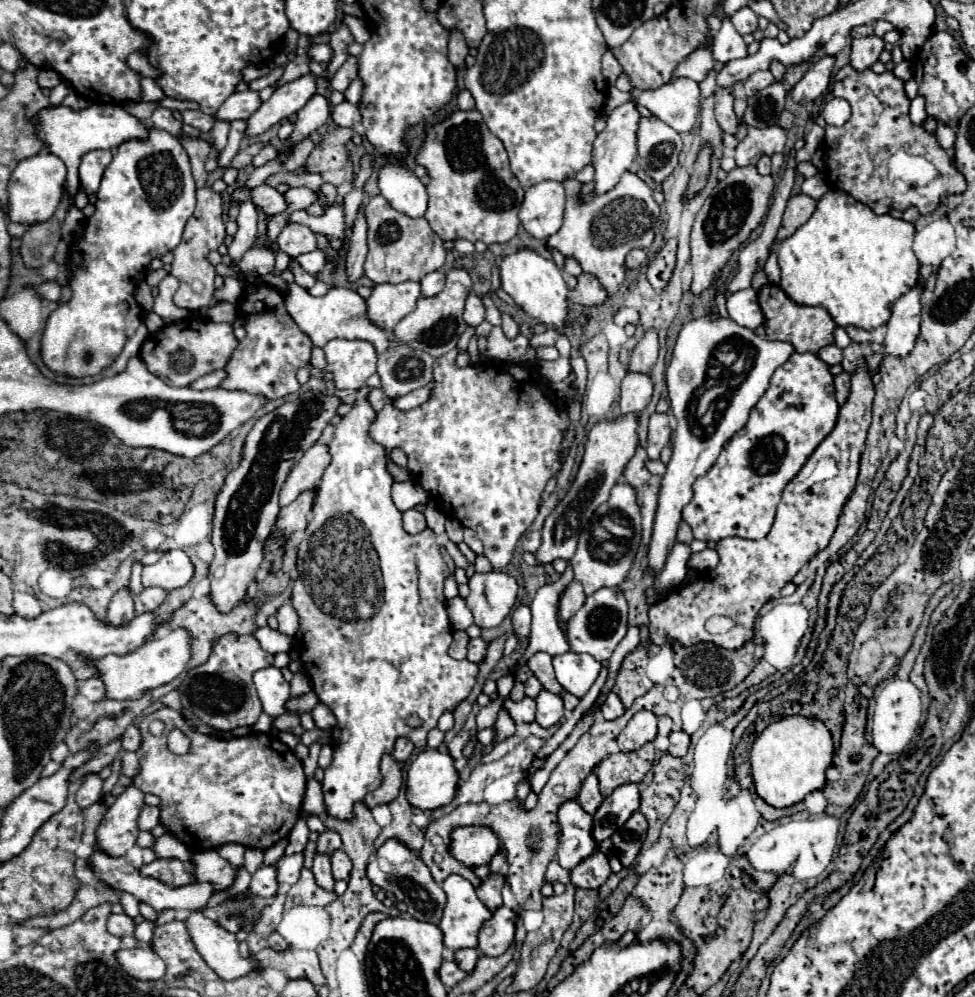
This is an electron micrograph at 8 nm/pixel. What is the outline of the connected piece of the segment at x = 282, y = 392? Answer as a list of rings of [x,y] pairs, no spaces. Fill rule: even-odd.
[[[248,285],[244,297],[240,299],[240,311],[248,313],[246,315],[246,339],[242,339],[236,347],[236,353],[232,353],[228,365],[224,367],[228,373],[228,379],[220,383],[222,389],[244,389],[248,393],[258,393],[264,395],[268,399],[276,399],[276,397],[286,397],[294,391],[300,389],[300,383],[296,379],[296,371],[310,361],[310,351],[312,351],[312,343],[308,341],[308,337],[304,337],[304,333],[300,333],[298,325],[292,321],[292,317],[288,317],[286,305],[284,305],[286,297],[282,291],[278,291],[276,287],[268,287],[268,285]]]

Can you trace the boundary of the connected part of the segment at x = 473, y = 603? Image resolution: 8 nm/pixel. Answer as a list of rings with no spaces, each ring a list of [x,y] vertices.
[[[492,571],[492,573],[474,573],[468,581],[470,595],[466,599],[468,609],[474,615],[474,623],[480,629],[496,627],[512,611],[516,601],[516,581],[514,577]]]

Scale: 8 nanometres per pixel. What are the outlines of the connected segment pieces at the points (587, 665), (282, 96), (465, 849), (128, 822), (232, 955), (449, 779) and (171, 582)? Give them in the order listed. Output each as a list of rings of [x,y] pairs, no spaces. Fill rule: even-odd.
[[[564,653],[556,655],[552,659],[556,679],[564,687],[564,691],[584,697],[586,691],[592,687],[596,681],[602,665],[592,657],[592,655],[574,655],[574,653]]]
[[[312,73],[302,75],[274,91],[274,95],[262,103],[262,107],[246,119],[244,137],[256,137],[266,133],[282,119],[296,115],[316,91],[316,77]]]
[[[464,827],[452,831],[452,855],[468,867],[490,865],[492,857],[500,853],[500,839],[484,827]]]
[[[134,785],[126,787],[114,801],[114,805],[106,811],[104,821],[96,829],[98,845],[96,849],[104,849],[108,855],[120,857],[130,847],[136,845],[138,837],[138,815],[144,807],[144,793]]]
[[[192,911],[186,919],[186,927],[198,953],[220,979],[232,981],[254,971],[256,963],[238,955],[238,941],[234,933],[226,931],[216,921],[206,919],[200,911]]]
[[[426,749],[418,753],[408,769],[406,799],[422,811],[440,809],[454,799],[458,771],[448,753]]]
[[[180,549],[166,551],[160,561],[154,565],[146,565],[142,571],[142,585],[144,587],[162,587],[166,591],[184,587],[194,575],[194,565],[188,555]]]

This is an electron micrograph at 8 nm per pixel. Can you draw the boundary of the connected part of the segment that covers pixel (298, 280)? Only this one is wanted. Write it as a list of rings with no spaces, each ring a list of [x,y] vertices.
[[[290,261],[288,269],[290,269],[290,273],[294,275],[294,283],[296,283],[296,285],[300,285],[300,287],[310,289],[310,287],[316,283],[316,279],[314,279],[310,273],[306,273],[306,271],[296,263],[296,261]]]

